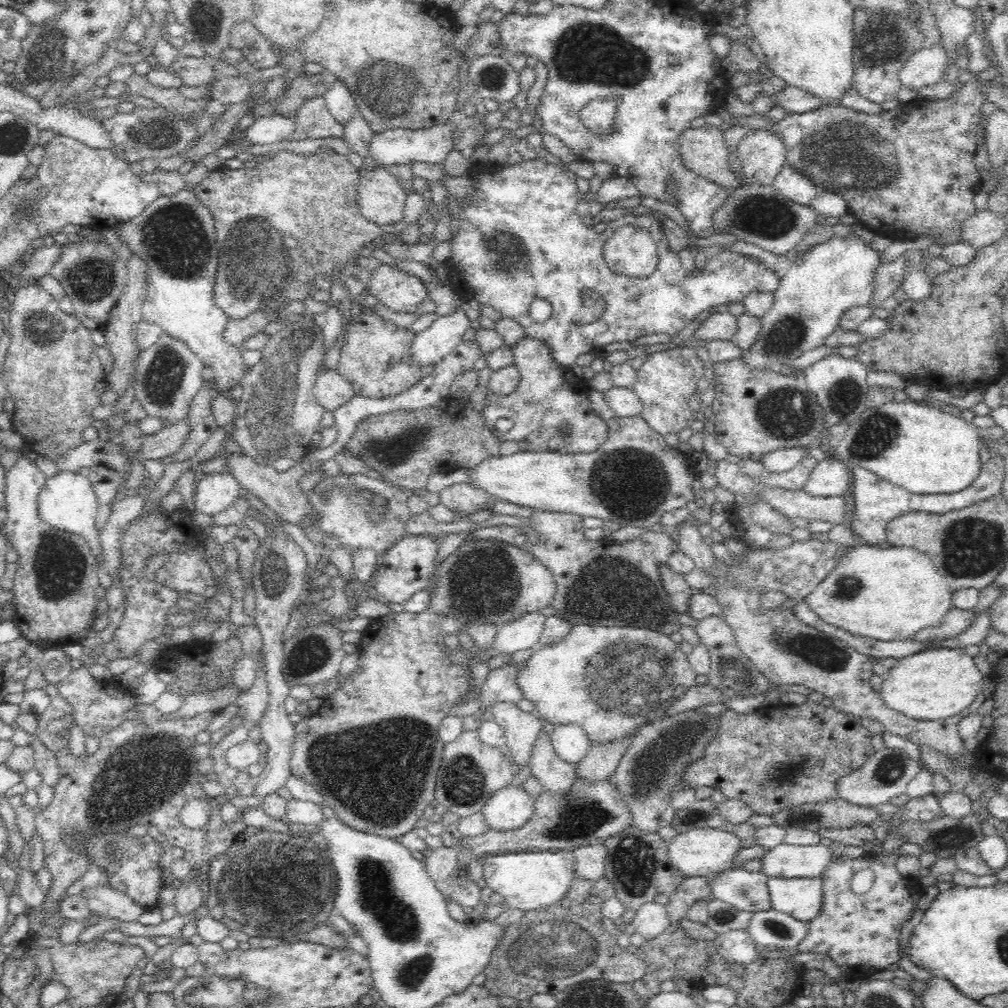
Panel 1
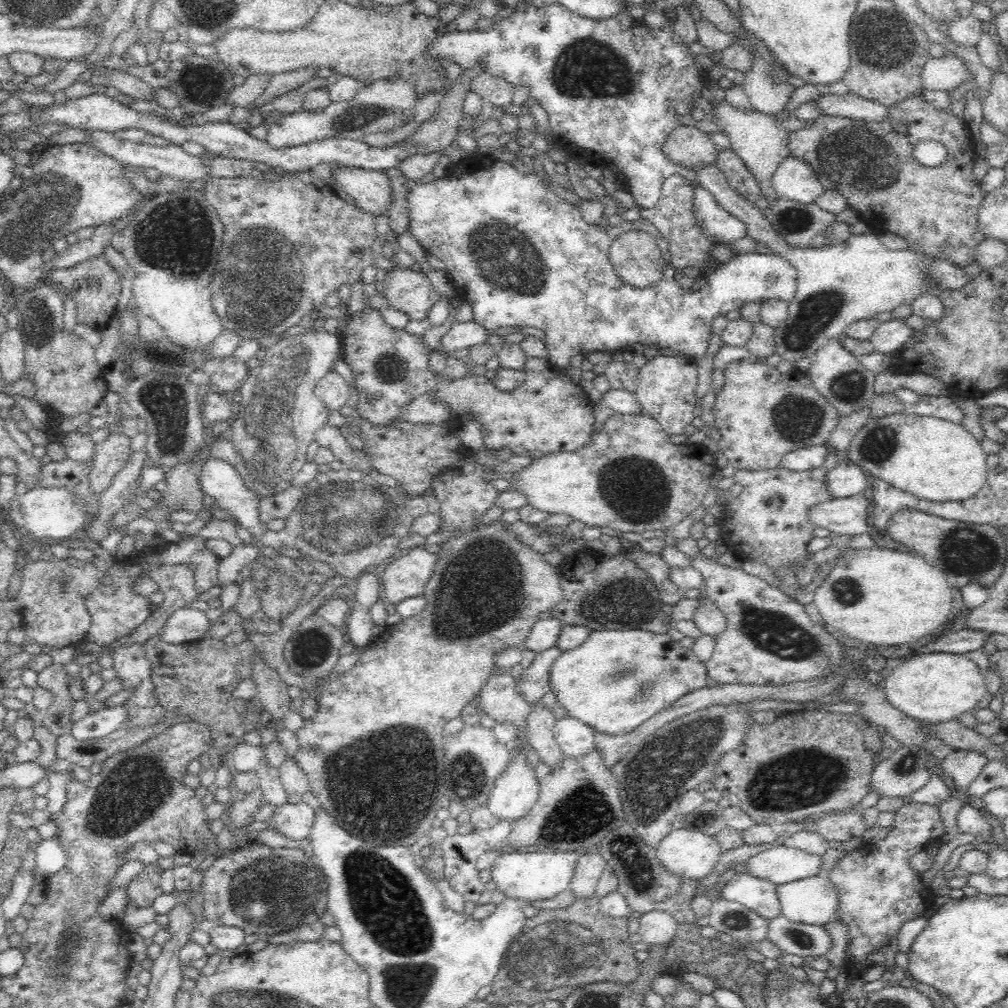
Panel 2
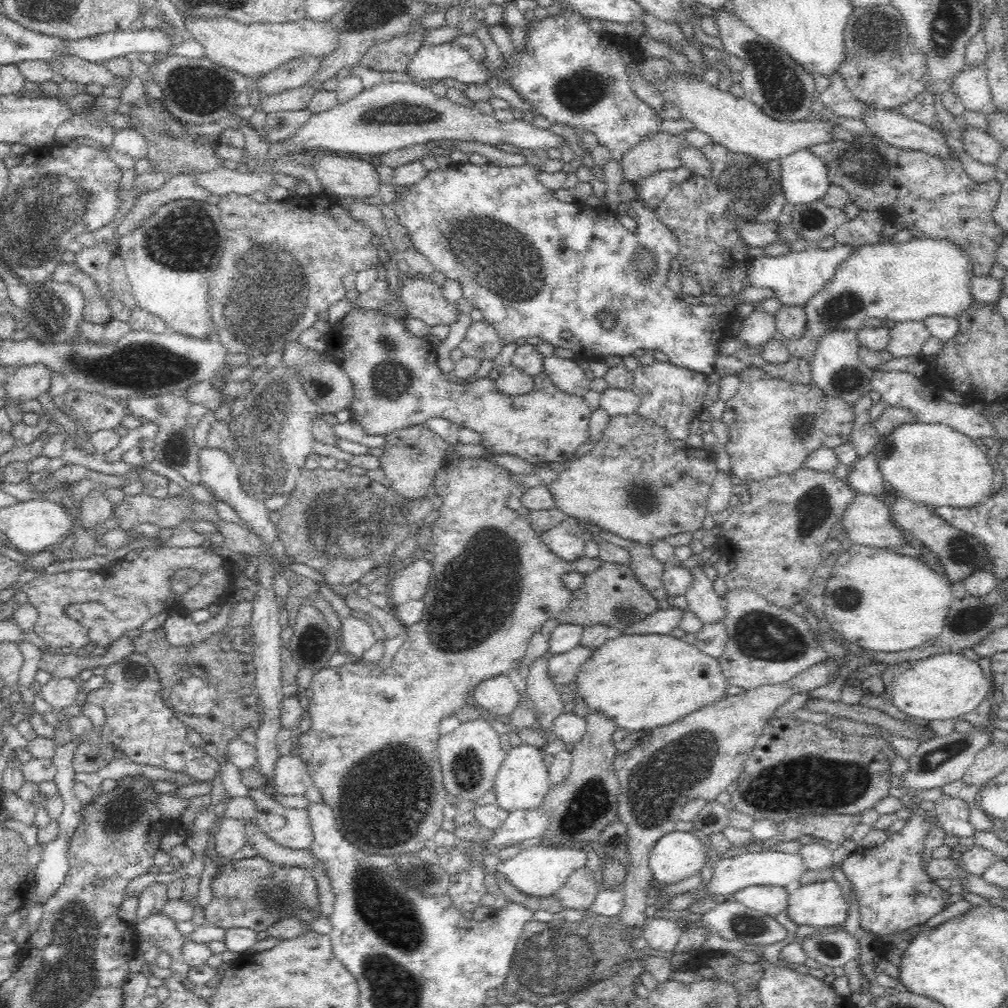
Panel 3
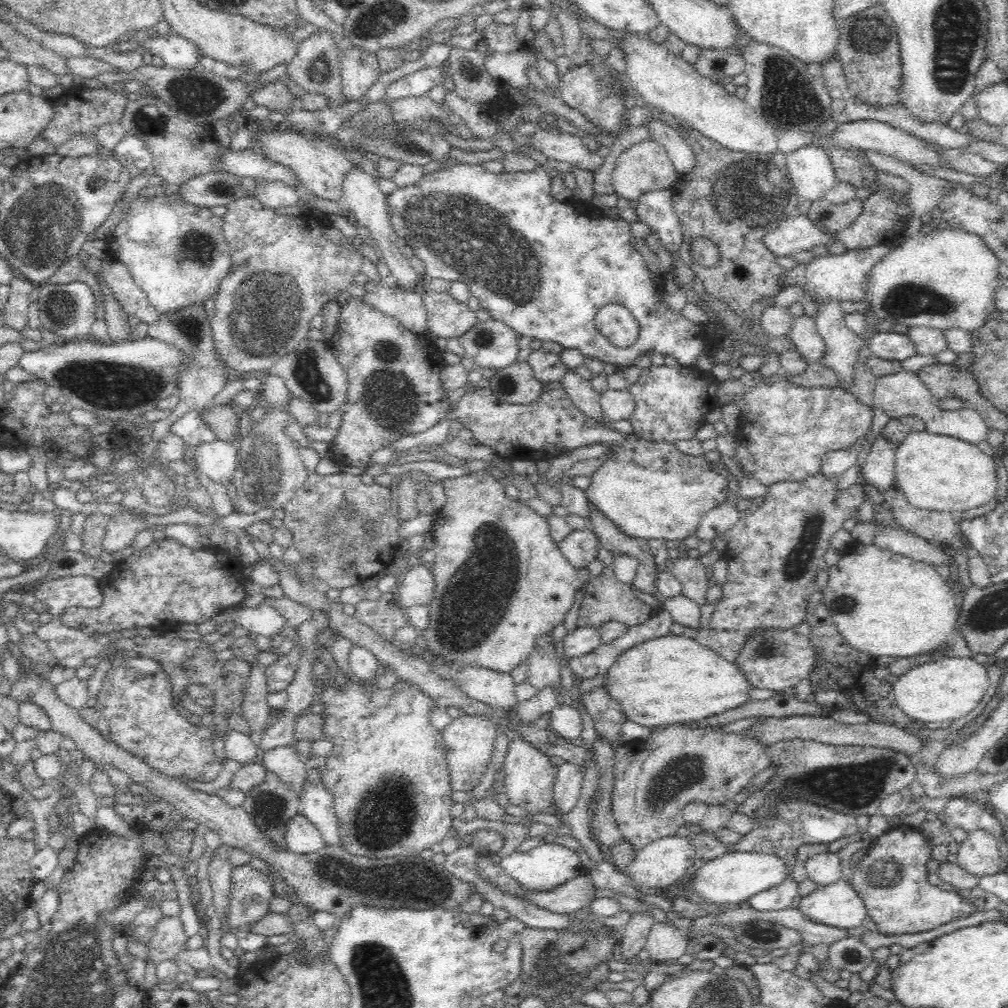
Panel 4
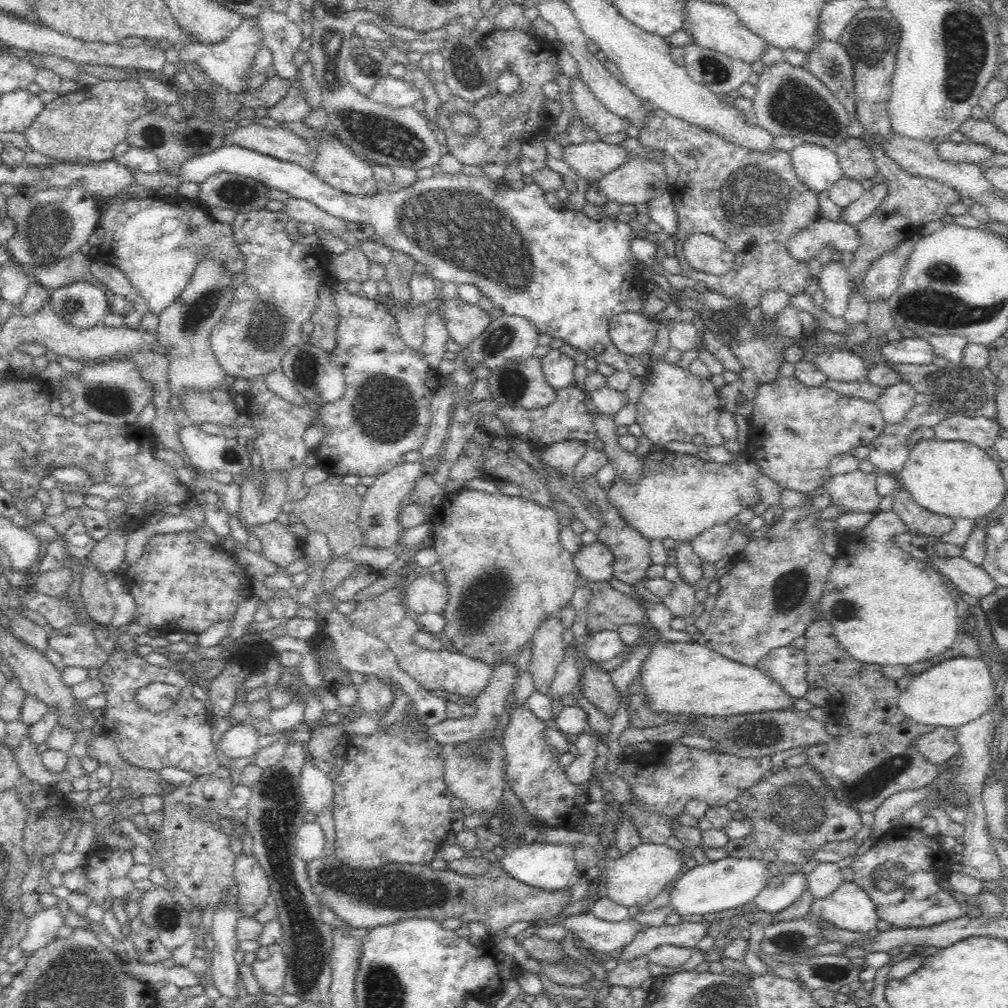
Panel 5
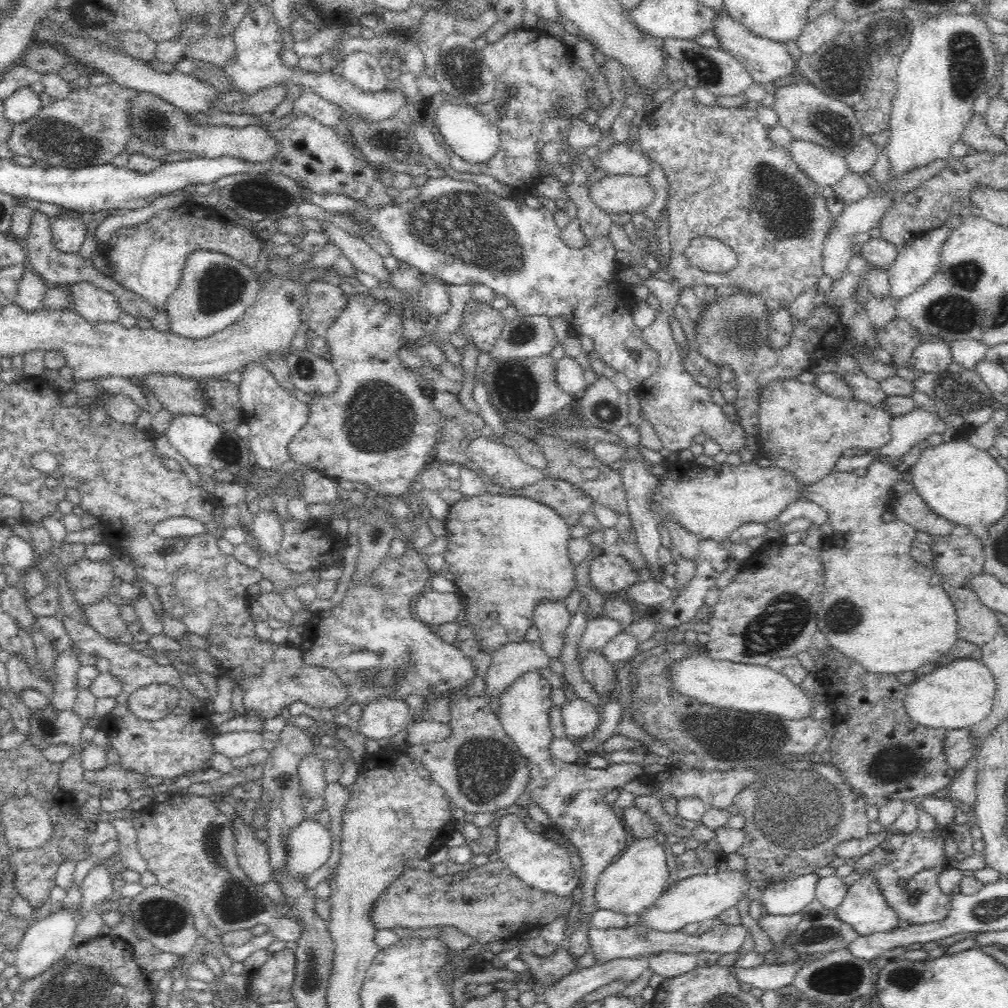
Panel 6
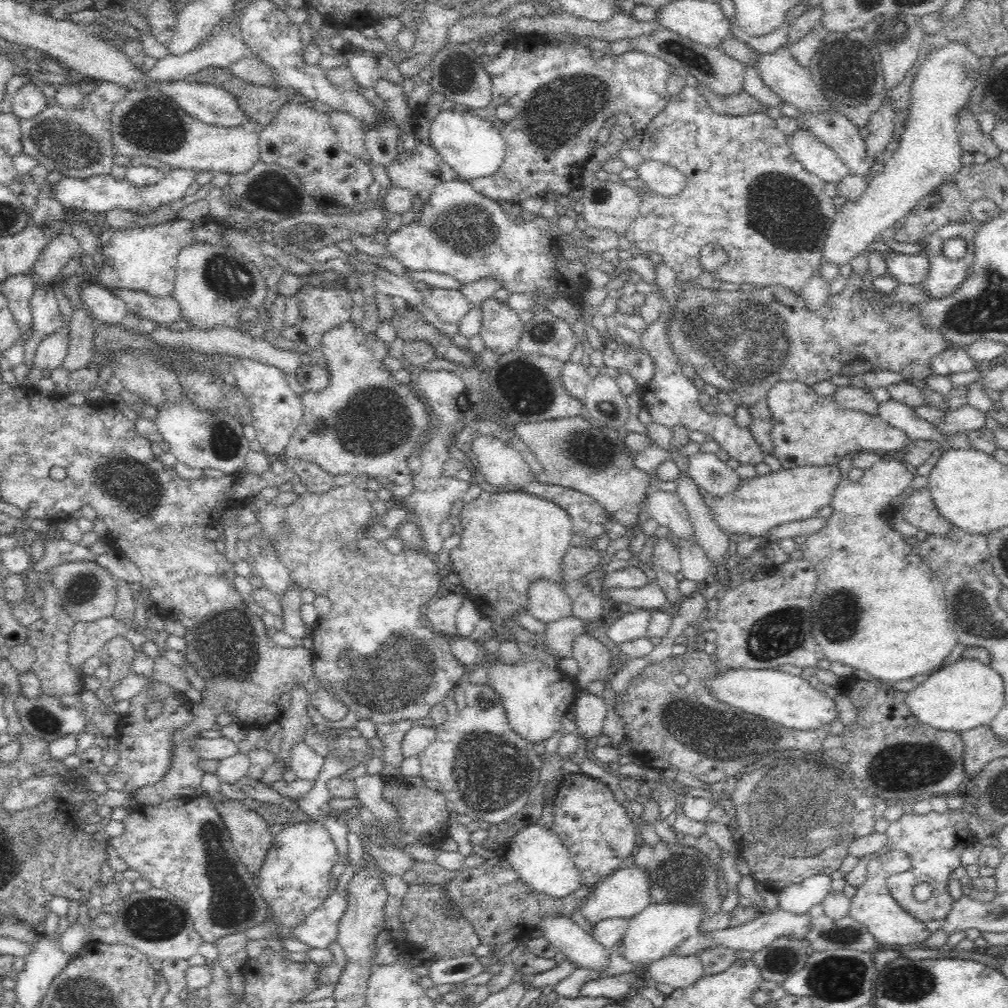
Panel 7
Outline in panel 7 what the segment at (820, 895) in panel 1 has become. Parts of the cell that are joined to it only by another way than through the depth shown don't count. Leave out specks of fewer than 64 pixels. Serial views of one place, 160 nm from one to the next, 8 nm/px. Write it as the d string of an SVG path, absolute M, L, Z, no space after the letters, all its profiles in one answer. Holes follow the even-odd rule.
M890 851L884 855L877 854L868 864L866 881L856 890L856 896L851 900L850 917L858 923L862 923L870 930L878 943L882 946L886 945L888 948L893 946L918 948L934 934L923 921L908 915L889 894L888 880L896 874L907 872L910 868L911 861L905 852Z

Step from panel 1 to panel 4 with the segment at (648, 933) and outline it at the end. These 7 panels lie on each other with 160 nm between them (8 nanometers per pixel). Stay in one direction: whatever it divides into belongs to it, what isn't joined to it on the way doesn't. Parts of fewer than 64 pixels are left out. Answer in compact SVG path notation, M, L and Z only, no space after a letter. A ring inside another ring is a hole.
M655 923L650 930L645 950L650 953L654 965L666 960L678 960L688 954L687 934L666 924Z

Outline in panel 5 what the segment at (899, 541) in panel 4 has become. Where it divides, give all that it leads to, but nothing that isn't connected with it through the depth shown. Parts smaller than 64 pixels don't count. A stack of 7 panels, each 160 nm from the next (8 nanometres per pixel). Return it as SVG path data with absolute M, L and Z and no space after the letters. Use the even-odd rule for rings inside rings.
M936 555L932 564L944 576L948 576L960 592L972 598L986 598L1000 587L981 566L972 564L964 557L942 558Z

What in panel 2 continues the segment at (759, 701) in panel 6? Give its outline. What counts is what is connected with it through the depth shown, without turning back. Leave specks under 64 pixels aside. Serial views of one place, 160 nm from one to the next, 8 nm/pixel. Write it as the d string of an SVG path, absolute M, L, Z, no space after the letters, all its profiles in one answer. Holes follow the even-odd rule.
M592 631L578 648L563 651L550 672L551 688L567 714L598 733L619 735L640 727L683 696L708 687L707 663L667 633Z

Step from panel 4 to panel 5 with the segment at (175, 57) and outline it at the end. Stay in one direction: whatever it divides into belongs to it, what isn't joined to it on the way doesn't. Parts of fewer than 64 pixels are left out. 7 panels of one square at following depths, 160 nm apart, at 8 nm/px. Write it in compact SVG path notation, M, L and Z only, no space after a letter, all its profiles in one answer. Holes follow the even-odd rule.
M243 17L238 28L231 32L229 36L217 44L188 44L184 48L179 48L181 65L184 63L196 63L196 65L212 78L216 86L224 87L225 90L233 95L247 93L249 72L254 71L254 62L259 51L265 48L264 34L260 28L257 17Z

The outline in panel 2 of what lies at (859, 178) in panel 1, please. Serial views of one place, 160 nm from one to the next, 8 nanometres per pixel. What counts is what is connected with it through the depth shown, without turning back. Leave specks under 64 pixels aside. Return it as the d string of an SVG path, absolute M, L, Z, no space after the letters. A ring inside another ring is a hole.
M923 94L912 95L893 104L889 107L887 120L892 123L862 123L828 115L820 117L789 136L791 156L810 164L825 190L842 193L849 206L857 210L860 218L877 234L890 232L890 236L901 236L914 252L945 258L962 268L977 263L976 247L990 236L984 234L978 226L979 210L987 194L981 190L980 182L972 174L976 147L969 142L968 130L952 113L935 109L924 99ZM894 123L903 124L906 131L897 132L893 128ZM926 140L938 140L944 145L946 158L940 166L924 166L914 158L912 150L920 141Z

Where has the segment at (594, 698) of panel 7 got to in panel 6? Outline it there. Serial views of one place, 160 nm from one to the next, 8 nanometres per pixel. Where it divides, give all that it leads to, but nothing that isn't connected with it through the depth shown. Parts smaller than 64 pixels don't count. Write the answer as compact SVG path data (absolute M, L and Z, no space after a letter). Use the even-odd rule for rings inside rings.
M571 697L560 709L565 724L567 739L573 743L582 742L600 724L600 707L590 704L590 702L583 698Z

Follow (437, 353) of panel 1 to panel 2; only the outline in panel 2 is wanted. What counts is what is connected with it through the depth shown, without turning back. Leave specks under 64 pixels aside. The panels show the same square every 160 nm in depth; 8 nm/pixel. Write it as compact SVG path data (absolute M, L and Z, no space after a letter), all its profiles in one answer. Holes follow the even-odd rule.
M457 322L441 340L440 352L447 354L455 350L469 350L470 347L486 343L488 337L487 330L477 322Z

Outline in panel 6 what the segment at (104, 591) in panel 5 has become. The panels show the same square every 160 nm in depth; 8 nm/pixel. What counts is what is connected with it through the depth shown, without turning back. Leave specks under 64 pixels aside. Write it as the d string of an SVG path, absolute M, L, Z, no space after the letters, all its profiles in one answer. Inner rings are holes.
M104 597L91 607L85 608L88 624L95 628L98 634L108 639L110 643L122 644L128 647L134 643L134 634L120 614L119 607Z

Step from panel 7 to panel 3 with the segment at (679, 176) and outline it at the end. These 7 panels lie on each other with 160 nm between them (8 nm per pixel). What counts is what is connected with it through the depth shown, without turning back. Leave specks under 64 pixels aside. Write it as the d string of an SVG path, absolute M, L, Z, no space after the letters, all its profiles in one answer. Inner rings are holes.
M396 82L364 89L348 102L315 113L296 134L272 143L268 158L272 162L287 152L292 154L297 151L320 150L377 159L384 153L438 140L480 142L487 145L508 143L535 152L560 149L566 139L552 129L538 128L524 119L504 123L494 119L493 114L456 105L445 96L437 97L430 86Z

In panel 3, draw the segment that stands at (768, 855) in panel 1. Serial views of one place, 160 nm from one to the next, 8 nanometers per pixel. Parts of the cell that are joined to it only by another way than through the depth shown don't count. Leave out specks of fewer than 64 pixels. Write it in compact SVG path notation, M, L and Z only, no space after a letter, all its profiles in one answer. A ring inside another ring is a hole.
M782 851L746 852L734 858L721 858L712 868L712 878L707 882L710 897L734 895L744 888L754 886L788 887L797 884L804 874L804 864L799 854L790 855Z

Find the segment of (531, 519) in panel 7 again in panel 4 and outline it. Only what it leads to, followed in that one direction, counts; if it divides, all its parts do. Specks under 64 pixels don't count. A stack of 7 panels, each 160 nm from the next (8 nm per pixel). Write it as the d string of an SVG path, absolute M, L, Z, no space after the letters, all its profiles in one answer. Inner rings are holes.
M469 473L458 478L444 479L443 485L445 502L436 512L435 528L431 531L434 541L432 550L436 553L433 567L430 568L433 571L435 580L435 597L429 606L430 624L421 634L428 644L428 649L424 652L424 656L431 660L437 659L448 662L448 665L458 665L460 667L480 665L497 672L511 673L530 654L534 642L540 634L551 632L559 622L565 620L565 615L570 608L573 608L572 605L574 600L576 600L576 592L588 582L590 573L588 573L587 568L579 569L566 560L560 547L554 543L550 535L550 521L548 521L548 518L537 514L524 501L508 497L504 493L504 482L494 479L490 474L482 476L481 474Z

